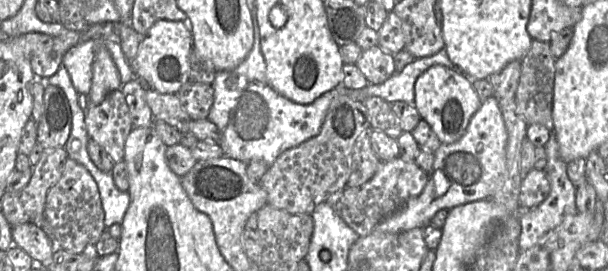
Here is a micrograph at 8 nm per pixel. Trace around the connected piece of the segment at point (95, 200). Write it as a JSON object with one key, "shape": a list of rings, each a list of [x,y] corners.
{"shape":[[[68,158],[62,170],[59,181],[49,189],[44,209],[44,216],[50,225],[50,238],[58,250],[65,250],[73,254],[82,254],[89,245],[95,245],[106,229],[104,224],[104,210],[98,185],[88,170],[75,161]]]}

